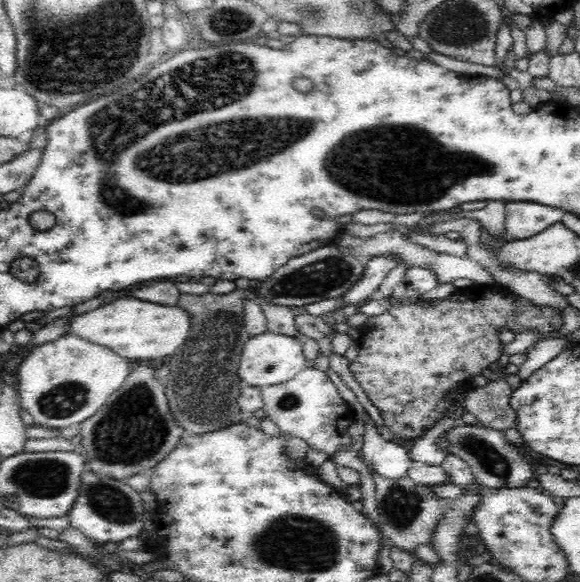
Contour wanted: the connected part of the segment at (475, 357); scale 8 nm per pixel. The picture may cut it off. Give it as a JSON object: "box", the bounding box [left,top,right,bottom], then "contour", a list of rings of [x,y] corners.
{"box":[350,284,563,443],"contour":[[[473,284],[473,288],[465,288],[465,290],[456,289],[451,296],[444,299],[418,299],[417,301],[407,303],[391,303],[391,306],[379,315],[369,316],[365,326],[359,329],[361,334],[357,340],[358,346],[360,347],[359,355],[350,363],[350,370],[355,380],[359,382],[365,394],[369,397],[369,401],[371,401],[373,406],[377,407],[377,410],[381,413],[384,425],[390,428],[391,434],[397,434],[397,442],[400,443],[403,440],[414,440],[415,442],[415,440],[422,437],[433,424],[441,420],[441,414],[443,414],[443,410],[447,408],[447,404],[443,402],[443,394],[445,394],[445,392],[449,392],[451,388],[455,388],[459,382],[467,382],[469,378],[473,378],[473,374],[481,374],[481,372],[489,368],[492,363],[497,362],[504,352],[504,347],[501,345],[501,341],[499,341],[499,332],[501,332],[501,330],[505,330],[505,327],[507,327],[508,330],[512,330],[514,334],[519,334],[519,332],[549,334],[549,332],[553,332],[553,330],[557,330],[557,328],[561,328],[561,326],[563,326],[561,316],[559,316],[557,312],[553,312],[549,306],[547,306],[547,308],[539,308],[539,306],[531,304],[529,299],[515,296],[513,292],[509,292],[509,290],[505,290],[505,288],[499,288],[499,286],[485,285],[483,288],[475,288]]]}

